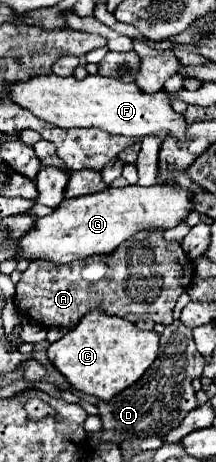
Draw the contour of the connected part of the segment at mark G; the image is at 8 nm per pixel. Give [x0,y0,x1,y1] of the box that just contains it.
[20,169,196,263]

